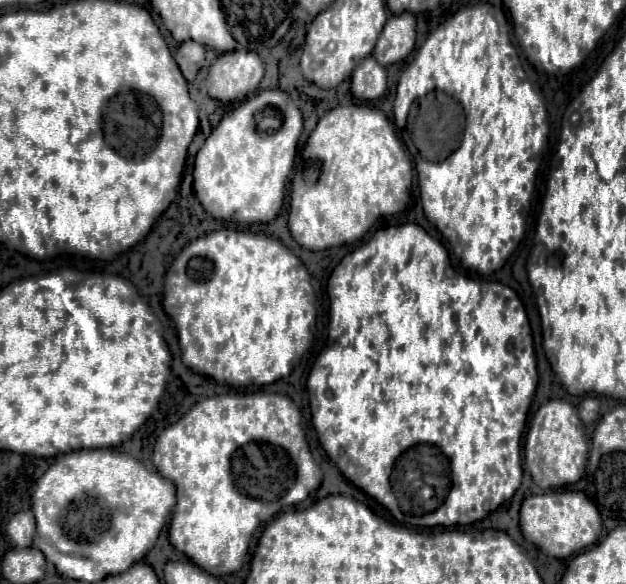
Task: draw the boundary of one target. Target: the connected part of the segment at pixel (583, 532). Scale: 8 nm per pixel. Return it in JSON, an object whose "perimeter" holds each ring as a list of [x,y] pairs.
{"perimeter":[[[559,490],[524,499],[520,509],[520,529],[524,539],[532,541],[546,555],[568,559],[570,555],[594,545],[602,533],[602,519],[595,502],[580,491]]]}

